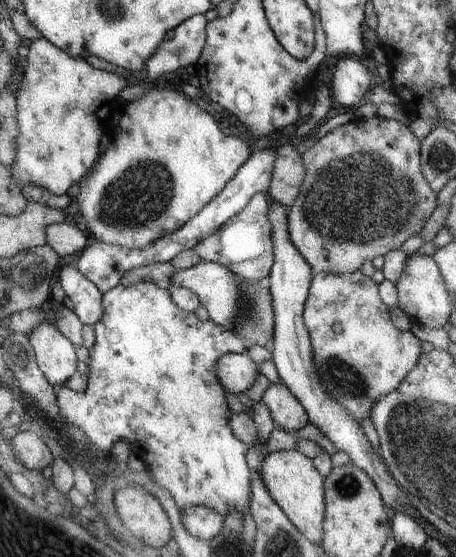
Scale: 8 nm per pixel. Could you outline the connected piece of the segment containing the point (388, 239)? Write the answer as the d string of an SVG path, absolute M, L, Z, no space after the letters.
M376 115L350 121L346 125L341 125L327 132L322 138L315 139L315 145L309 147L303 154L303 161L307 169L305 181L302 182L301 193L298 194L296 201L292 207L289 207L289 235L293 243L297 246L298 251L308 261L313 273L338 273L352 274L353 271L360 270L360 265L364 261L372 261L378 255L385 256L392 250L400 249L402 243L412 236L419 235L425 229L426 222L432 217L434 211L438 207L438 195L433 187L426 179L423 172L422 161L418 161L418 155L421 155L421 140L408 126L400 121L390 118L377 117Z

